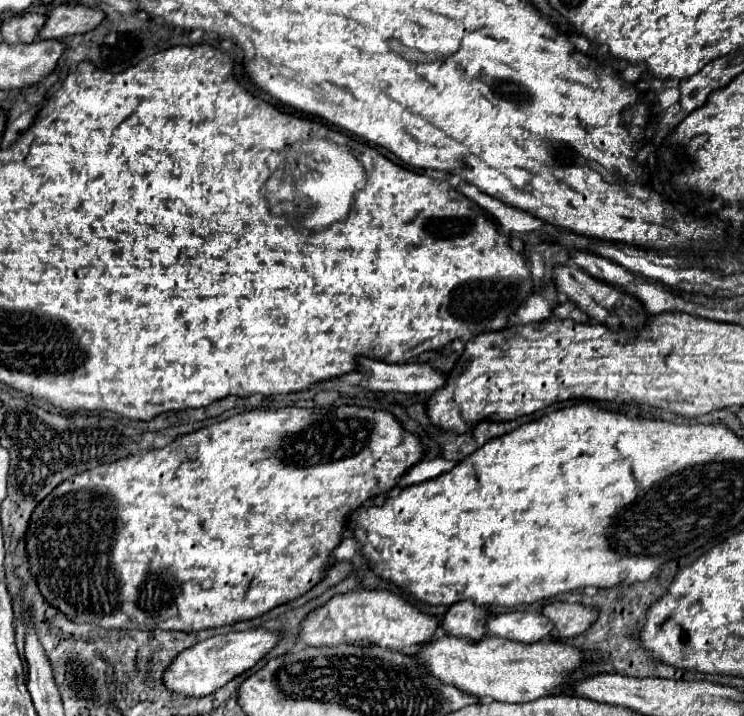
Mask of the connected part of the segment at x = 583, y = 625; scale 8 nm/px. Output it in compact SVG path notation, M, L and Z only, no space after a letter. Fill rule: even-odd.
M551 602L543 608L543 614L553 622L559 638L573 638L583 634L597 612L583 604L569 604L569 602Z

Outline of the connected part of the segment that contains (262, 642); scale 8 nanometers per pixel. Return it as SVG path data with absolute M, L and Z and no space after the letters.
M263 628L245 630L245 632L229 632L223 636L211 636L195 648L187 648L181 652L171 666L163 672L163 684L167 690L181 696L207 696L225 686L237 674L249 670L261 656L265 656L277 644L277 634L267 632Z

